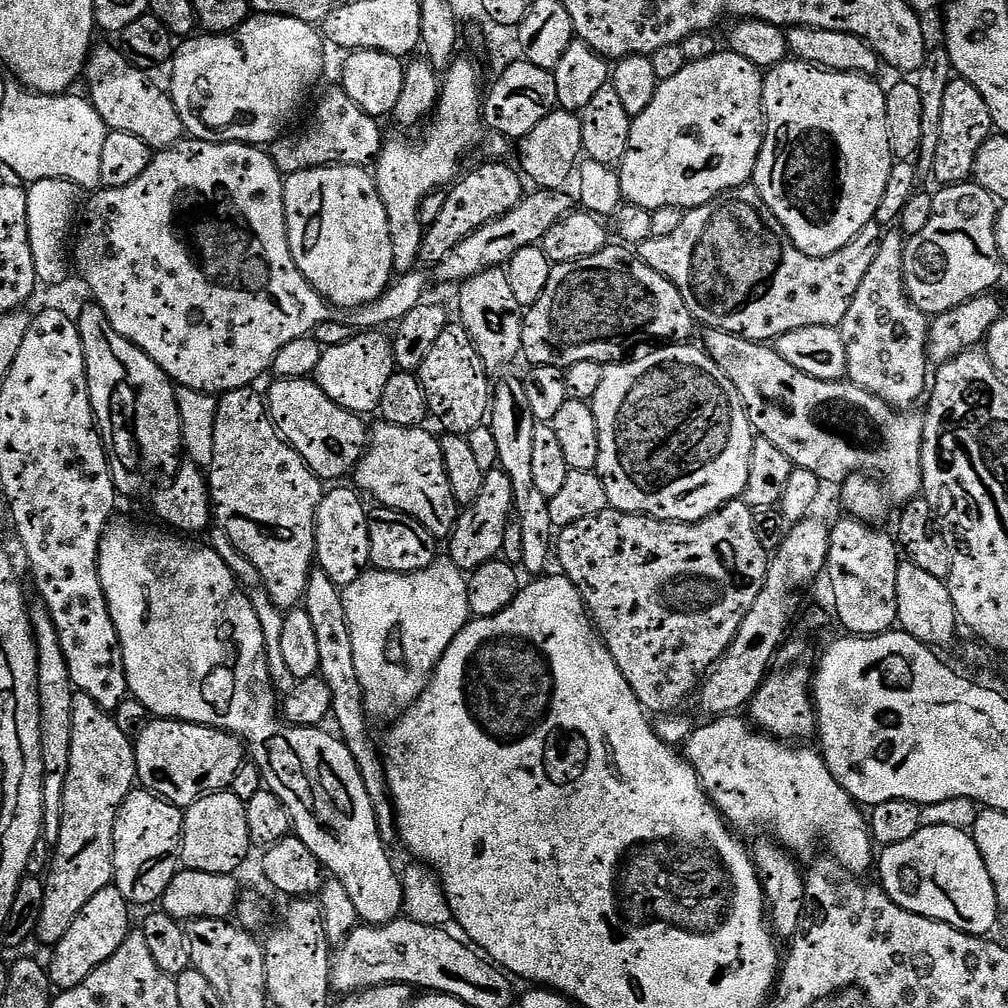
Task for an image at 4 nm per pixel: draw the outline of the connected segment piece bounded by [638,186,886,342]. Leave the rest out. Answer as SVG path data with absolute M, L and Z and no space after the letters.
M745 186L733 188L731 192L724 192L708 204L687 209L682 222L675 227L675 231L667 234L666 237L652 237L642 241L638 245L638 255L642 262L646 262L646 266L650 266L650 270L658 270L658 274L662 274L676 287L678 294L682 294L686 306L691 310L692 317L701 325L708 328L720 328L724 332L733 332L734 335L747 340L775 342L782 334L790 334L790 330L802 330L806 326L839 328L842 318L846 318L846 310L850 310L850 302L854 298L854 294L858 294L858 286L862 286L862 278L866 278L866 270L870 270L874 258L878 258L878 246L882 246L885 231L886 228L874 219L866 222L866 226L862 226L862 230L858 230L858 234L854 234L854 238L850 238L850 242L846 242L846 246L842 246L842 250L822 258L807 256L802 254L802 250L798 250L798 246L794 246L794 242L786 234L786 230L778 222L776 215L770 210L770 206L766 206L766 202L760 197L760 191L755 186Z

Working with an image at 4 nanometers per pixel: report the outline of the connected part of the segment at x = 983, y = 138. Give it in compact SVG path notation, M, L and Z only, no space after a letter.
M954 78L946 86L946 99L942 101L942 134L938 138L938 154L934 158L931 175L936 176L937 185L965 183L974 173L974 162L978 150L993 135L992 115L978 90L970 82Z

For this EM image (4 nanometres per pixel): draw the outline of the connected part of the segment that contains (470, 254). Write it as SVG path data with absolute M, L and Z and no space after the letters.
M554 188L529 191L520 204L514 206L514 210L510 210L510 214L474 230L474 234L470 234L458 246L454 246L454 250L450 250L450 254L446 254L446 258L442 258L440 263L435 265L434 272L442 283L455 285L477 276L479 272L485 272L487 268L507 265L508 260L514 258L514 254L518 254L518 250L531 244L539 245L550 226L566 218L573 208L574 196L571 191L568 193L568 190Z

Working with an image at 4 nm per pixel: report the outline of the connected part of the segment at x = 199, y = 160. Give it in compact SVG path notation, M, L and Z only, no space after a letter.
M181 139L179 144L157 151L150 166L130 182L130 186L105 188L93 191L88 200L88 209L83 209L84 225L80 237L74 240L74 264L78 276L88 283L91 299L102 306L110 326L122 334L122 338L138 346L156 365L168 375L173 385L211 394L223 394L230 390L255 385L256 379L272 367L274 358L282 346L303 336L312 336L322 322L337 319L338 312L324 297L318 295L314 286L298 270L290 254L288 227L284 213L285 177L276 169L271 155L263 147L250 144L215 144L205 140Z

